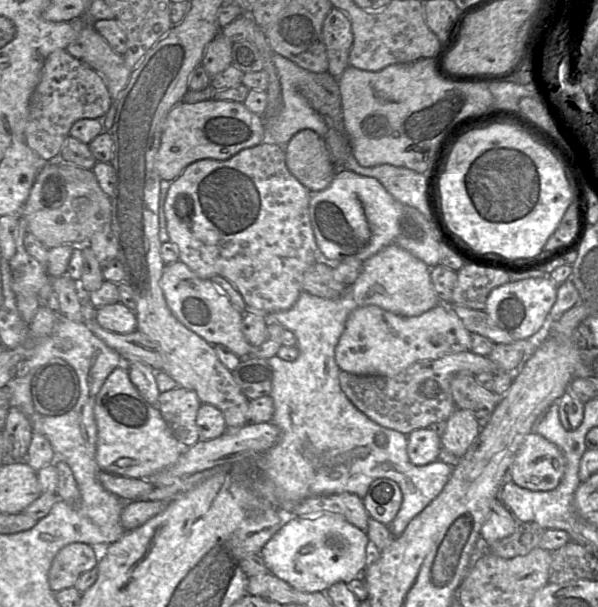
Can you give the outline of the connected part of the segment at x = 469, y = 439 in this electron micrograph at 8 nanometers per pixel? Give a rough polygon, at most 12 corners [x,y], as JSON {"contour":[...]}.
{"contour":[[457,408],[446,420],[443,448],[462,458],[478,436],[480,421]]}

